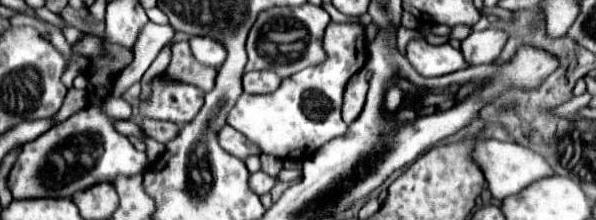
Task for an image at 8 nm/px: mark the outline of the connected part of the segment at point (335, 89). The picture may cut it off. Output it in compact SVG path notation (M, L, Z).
M330 23L324 35L324 49L328 53L326 63L310 67L292 75L280 83L274 93L248 95L242 93L238 103L228 115L228 125L244 133L262 149L262 153L280 159L302 159L316 153L324 143L346 133L342 121L342 95L348 79L358 73L366 63L366 33L362 25Z

